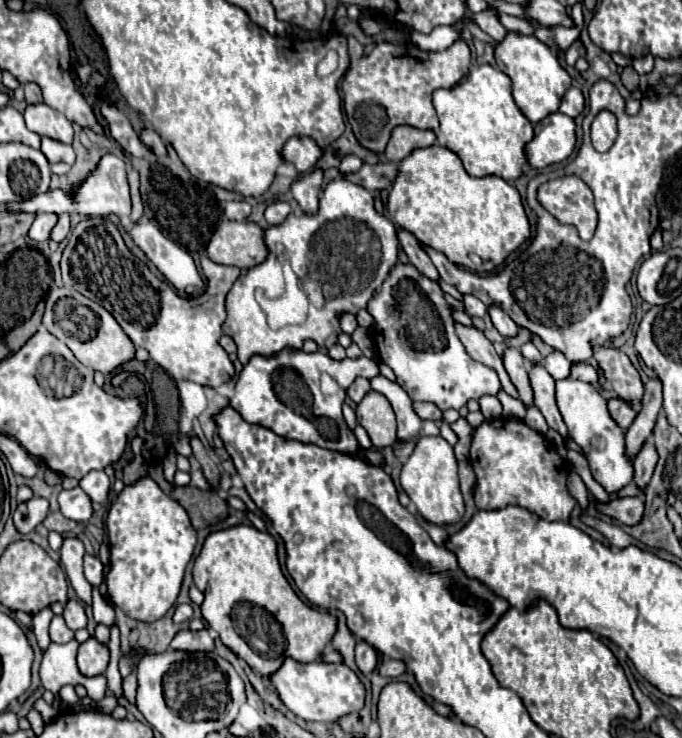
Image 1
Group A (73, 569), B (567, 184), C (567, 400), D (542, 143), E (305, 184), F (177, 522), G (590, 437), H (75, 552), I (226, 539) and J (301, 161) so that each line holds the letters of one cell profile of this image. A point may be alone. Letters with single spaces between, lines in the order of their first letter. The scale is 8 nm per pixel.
A H
B
C G
D
E
F
I
J

